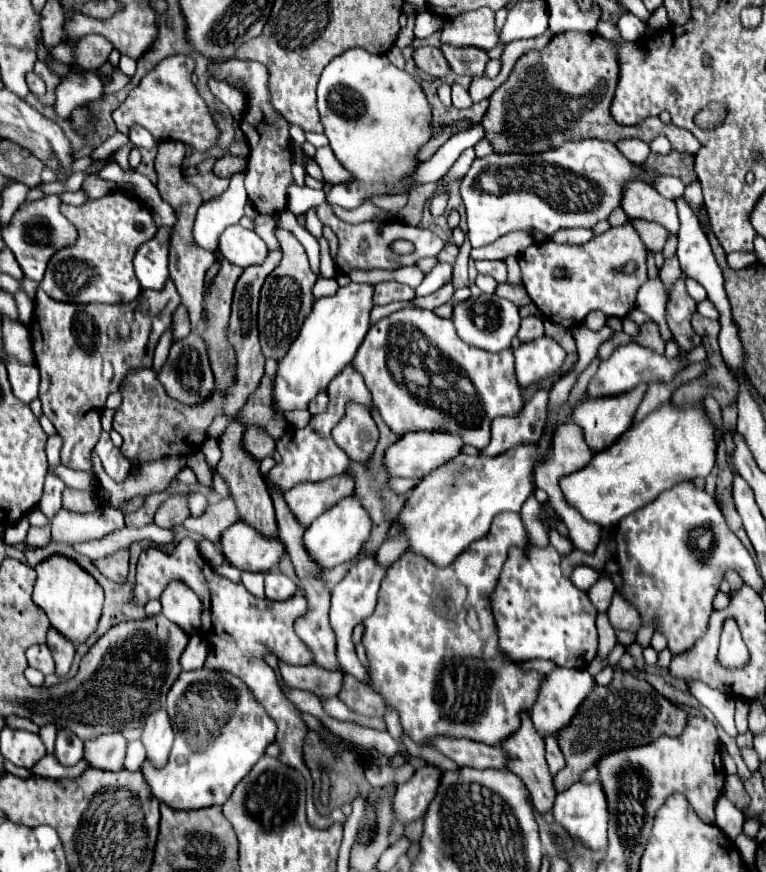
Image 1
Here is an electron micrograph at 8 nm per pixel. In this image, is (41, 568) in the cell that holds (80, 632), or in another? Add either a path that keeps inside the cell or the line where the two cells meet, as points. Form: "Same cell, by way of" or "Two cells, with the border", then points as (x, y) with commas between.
Same cell, by way of (79, 624), (63, 599)

